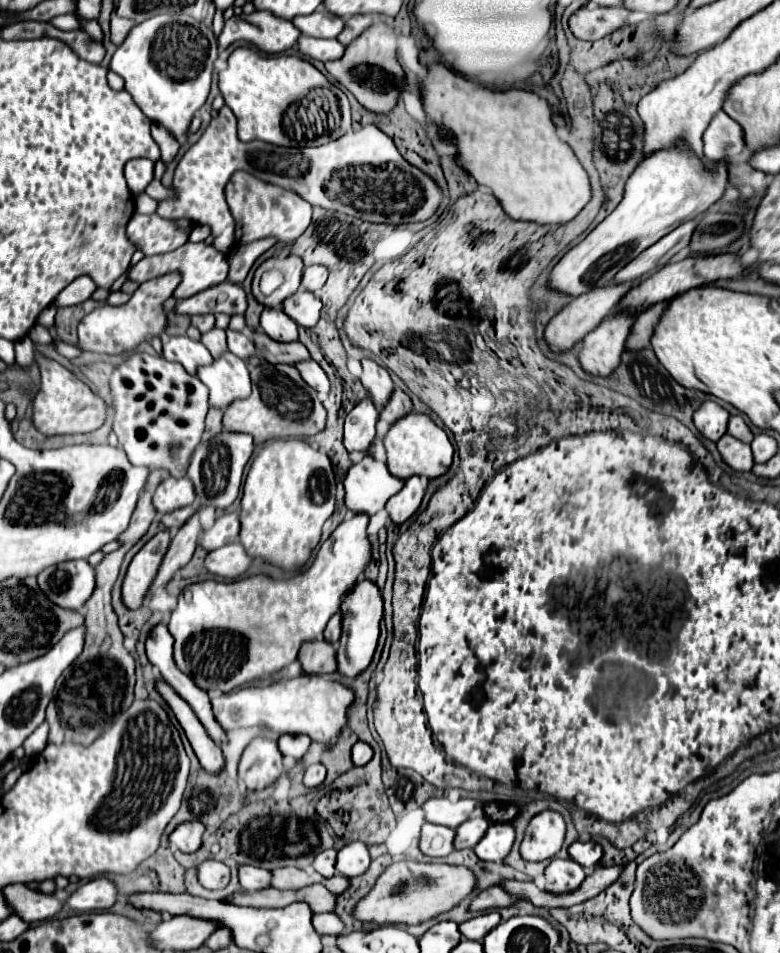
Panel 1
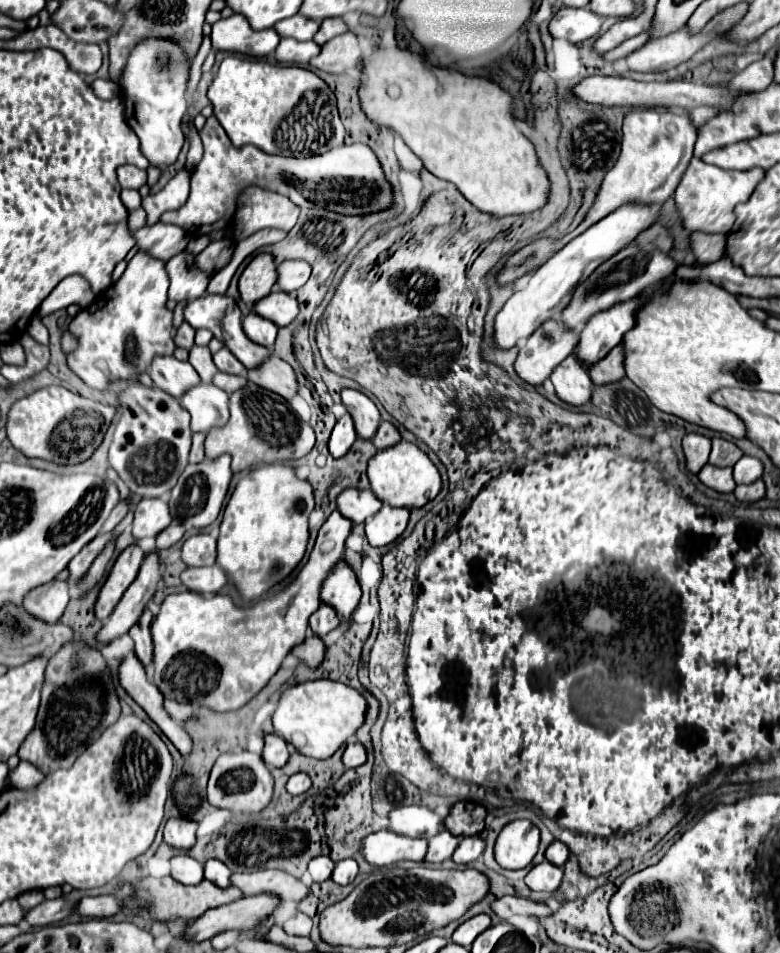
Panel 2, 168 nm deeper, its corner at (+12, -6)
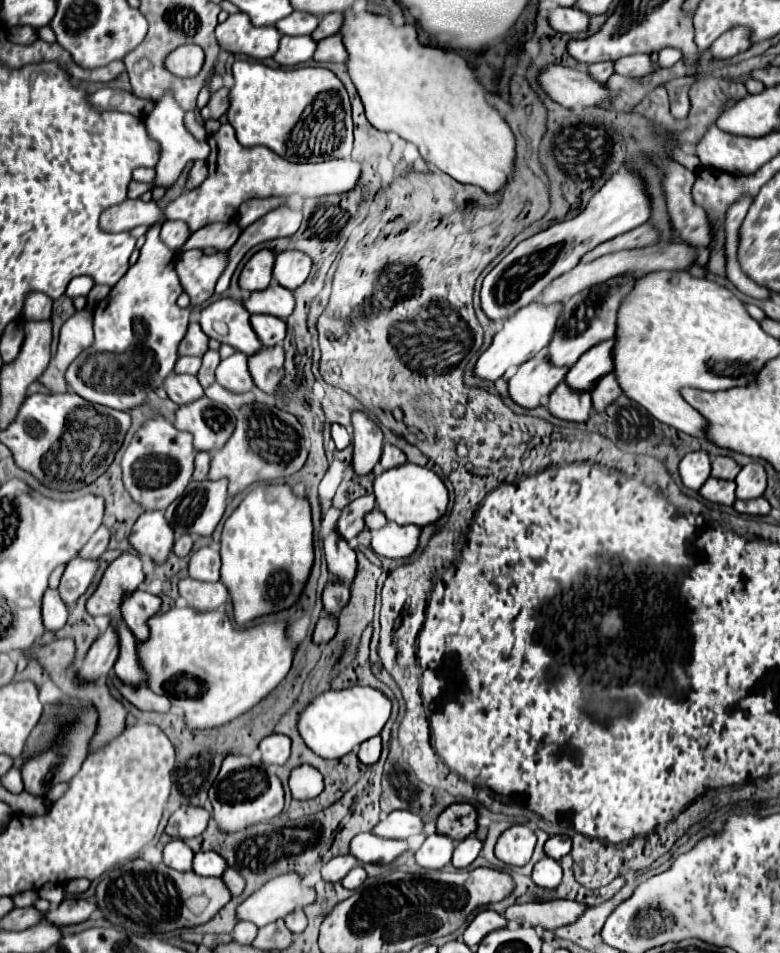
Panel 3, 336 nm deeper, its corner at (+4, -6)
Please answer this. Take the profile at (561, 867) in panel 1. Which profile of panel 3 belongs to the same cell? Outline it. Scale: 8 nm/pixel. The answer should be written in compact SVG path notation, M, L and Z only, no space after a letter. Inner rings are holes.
M544 857L540 859L536 865L534 865L534 871L532 871L532 881L542 887L542 889L554 889L558 887L562 879L562 867L558 861L550 859L550 857Z

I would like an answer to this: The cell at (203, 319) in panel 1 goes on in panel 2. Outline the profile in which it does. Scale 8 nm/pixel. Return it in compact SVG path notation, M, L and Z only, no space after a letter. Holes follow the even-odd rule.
M184 321L182 325L180 325L180 329L178 329L178 333L176 333L176 345L178 347L186 347L186 349L192 349L192 345L194 345L194 329Z

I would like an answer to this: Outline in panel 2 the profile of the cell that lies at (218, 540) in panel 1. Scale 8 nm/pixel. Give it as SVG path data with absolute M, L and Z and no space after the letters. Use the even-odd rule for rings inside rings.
M198 533L186 539L182 547L182 561L188 567L212 565L216 561L216 537L208 533Z

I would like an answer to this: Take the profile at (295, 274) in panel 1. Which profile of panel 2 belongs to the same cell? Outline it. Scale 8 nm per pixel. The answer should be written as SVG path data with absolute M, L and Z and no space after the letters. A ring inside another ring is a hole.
M260 253L248 263L244 273L240 275L238 281L240 297L248 307L252 307L260 299L268 297L276 283L278 283L278 269L272 255Z

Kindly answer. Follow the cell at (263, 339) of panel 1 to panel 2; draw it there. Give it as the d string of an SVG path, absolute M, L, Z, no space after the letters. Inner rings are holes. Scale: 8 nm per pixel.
M206 293L194 301L188 301L186 307L184 307L184 321L188 321L194 329L210 329L214 333L216 339L220 339L240 361L244 367L248 369L254 369L254 367L260 367L272 351L268 351L266 347L262 345L256 345L254 341L250 341L246 337L246 333L242 331L242 319L240 319L240 309L236 305L236 301L228 295L212 295L212 293Z

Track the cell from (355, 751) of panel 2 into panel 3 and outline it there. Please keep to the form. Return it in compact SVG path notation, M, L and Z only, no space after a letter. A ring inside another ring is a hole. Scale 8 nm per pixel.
M374 737L374 739L368 739L366 743L362 743L362 747L358 749L358 759L364 763L364 765L372 765L380 759L380 749L382 749L382 741L380 737Z

